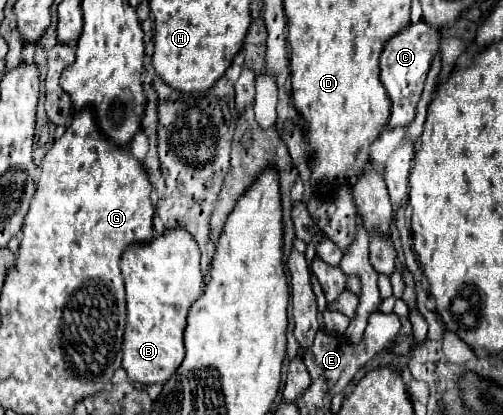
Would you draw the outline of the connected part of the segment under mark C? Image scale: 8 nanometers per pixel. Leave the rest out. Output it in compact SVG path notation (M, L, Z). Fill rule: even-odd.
M419 20L415 24L409 24L407 28L403 28L401 32L397 32L395 36L391 36L381 52L381 82L391 98L391 116L385 128L393 130L393 128L405 128L413 122L415 118L415 108L417 102L421 98L423 92L423 84L431 66L431 58L435 56L435 52L439 50L439 32L429 26L427 22Z

